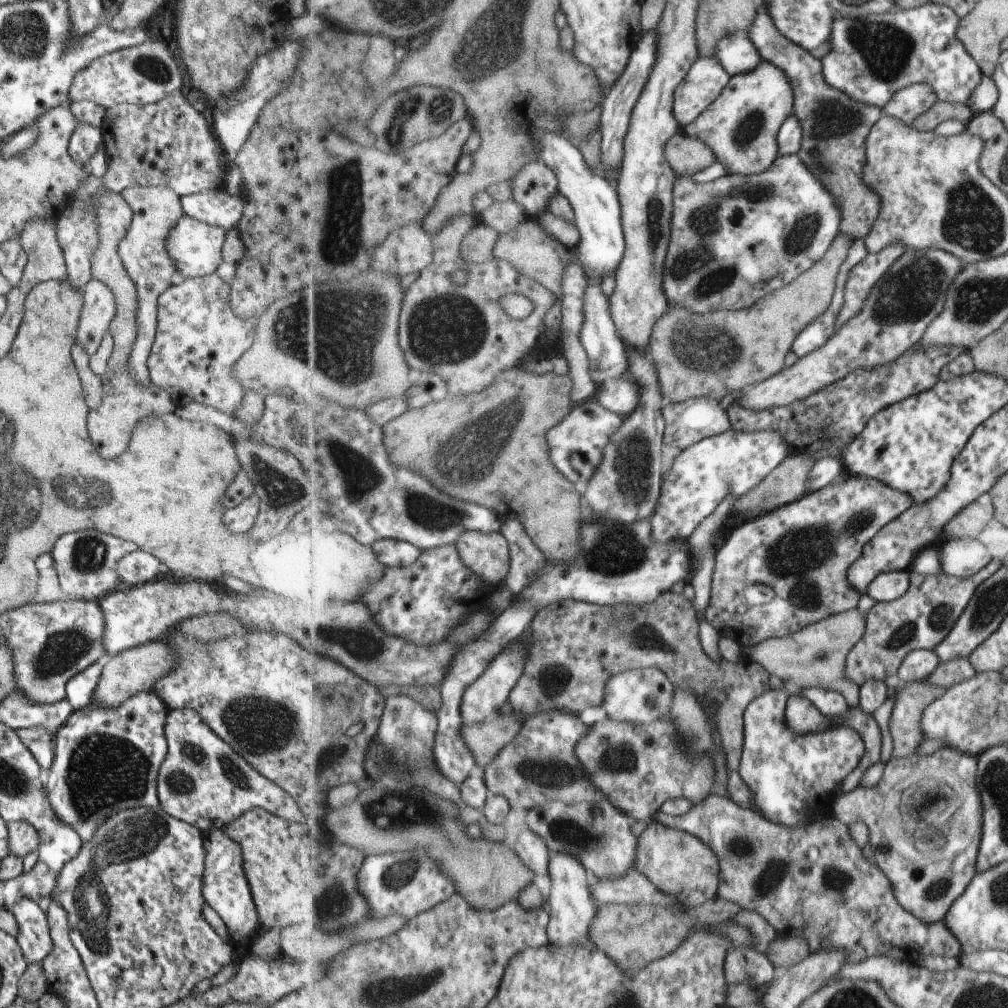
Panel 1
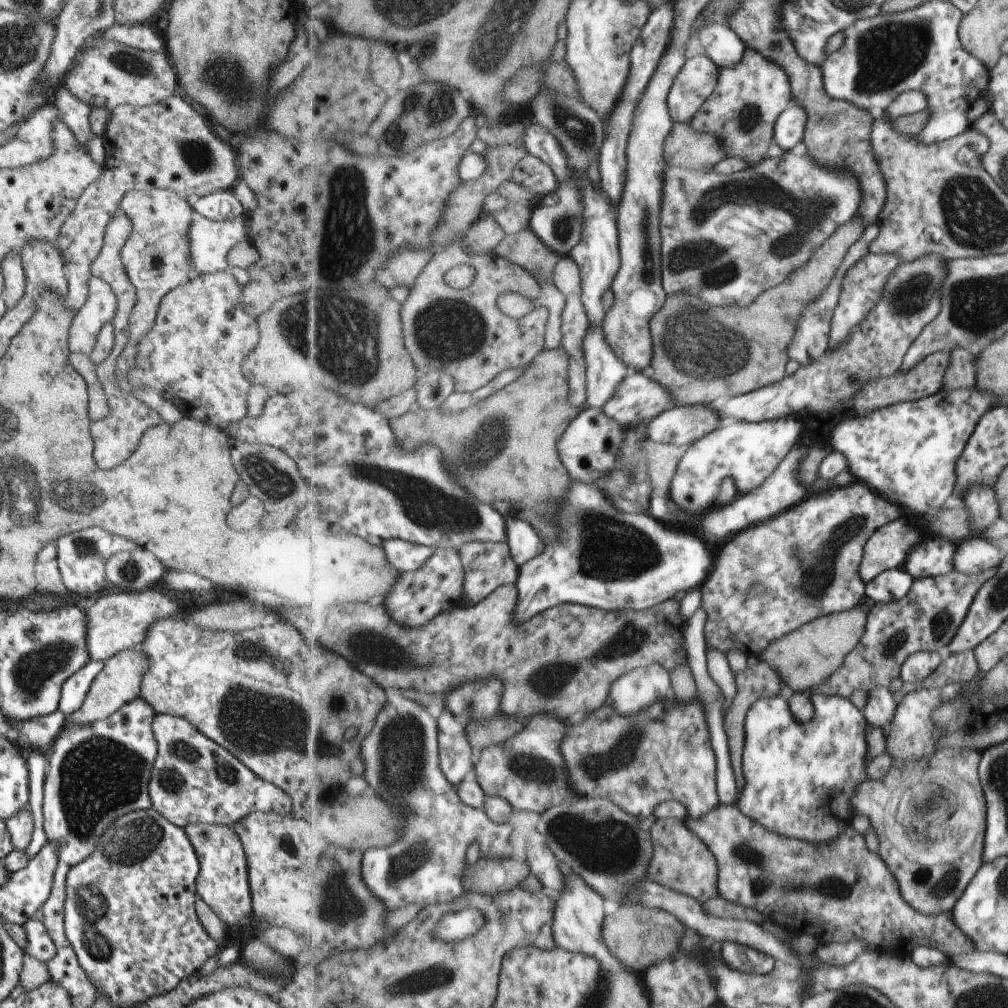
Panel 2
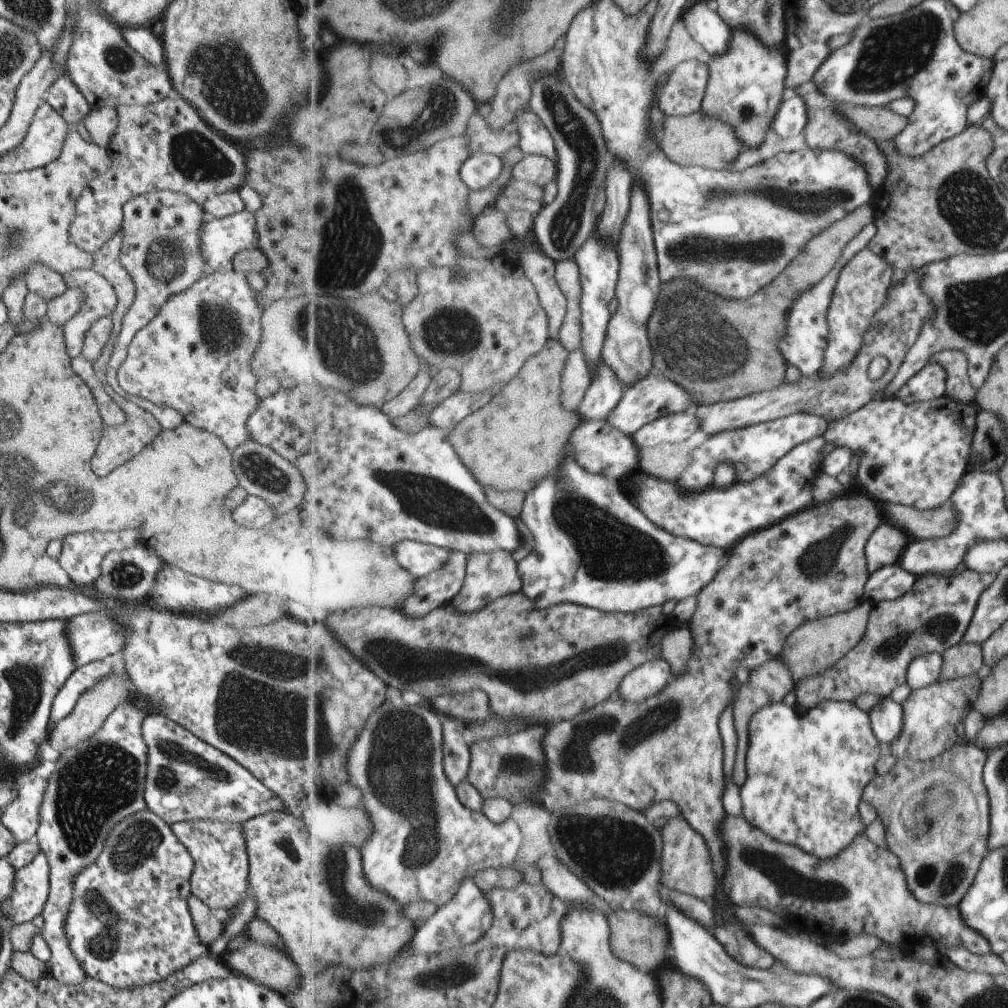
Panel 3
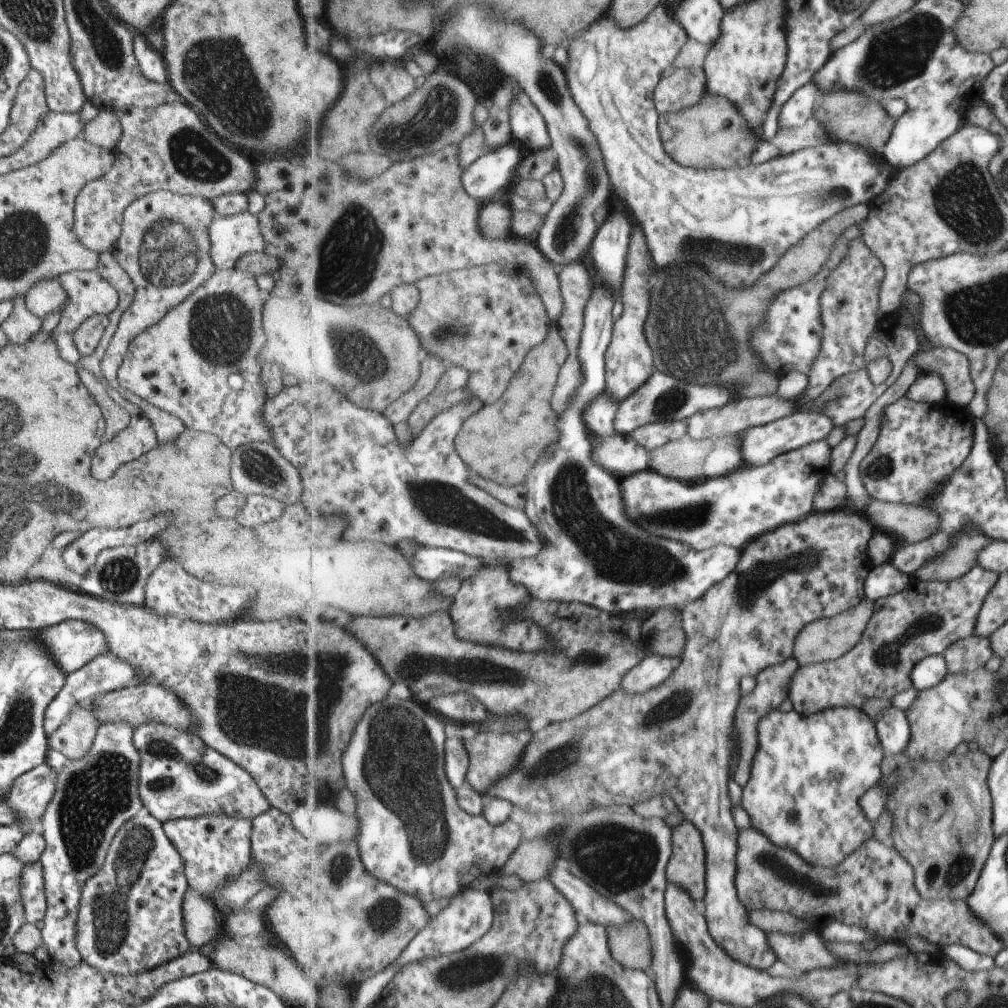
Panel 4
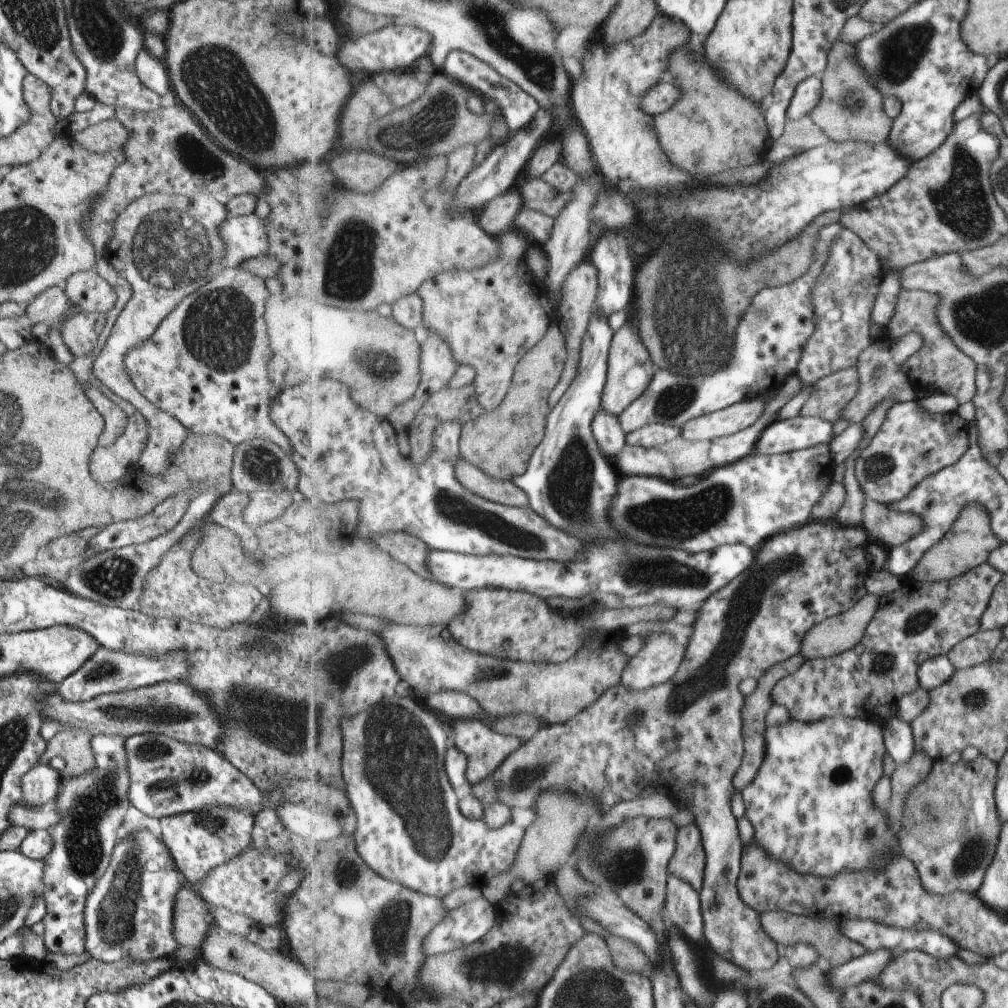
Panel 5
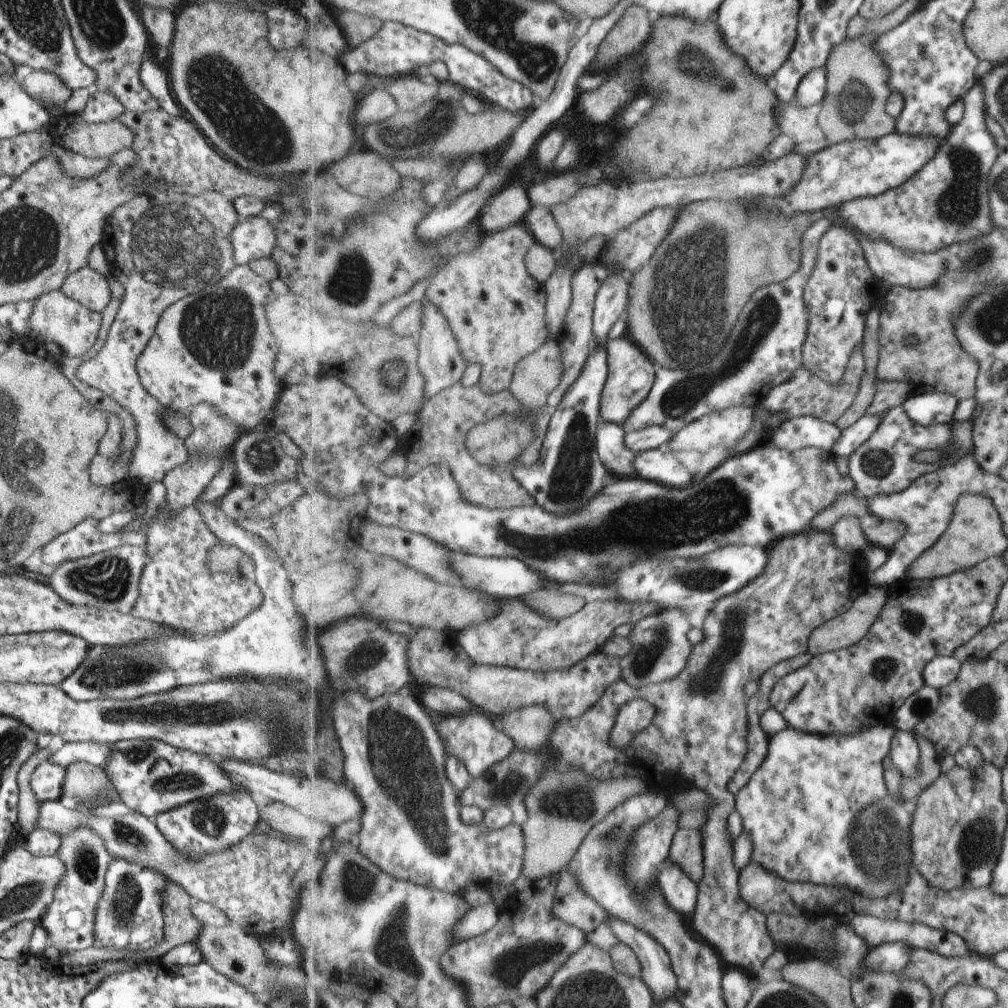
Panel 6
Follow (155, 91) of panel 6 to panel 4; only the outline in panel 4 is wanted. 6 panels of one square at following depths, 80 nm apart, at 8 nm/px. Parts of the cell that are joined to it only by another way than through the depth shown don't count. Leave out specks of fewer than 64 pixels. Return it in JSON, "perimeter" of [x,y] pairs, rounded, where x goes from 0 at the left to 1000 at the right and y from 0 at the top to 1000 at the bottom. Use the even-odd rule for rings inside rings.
{"perimeter":[[[138,32],[131,33],[131,51],[138,69],[144,76],[155,82],[166,82],[165,65],[160,51],[155,51],[147,45],[144,37]]]}

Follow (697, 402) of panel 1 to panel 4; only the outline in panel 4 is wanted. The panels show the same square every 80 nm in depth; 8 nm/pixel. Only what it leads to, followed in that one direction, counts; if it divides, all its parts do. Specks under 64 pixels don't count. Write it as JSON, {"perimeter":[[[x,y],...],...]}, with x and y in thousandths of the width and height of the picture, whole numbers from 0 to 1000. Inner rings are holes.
{"perimeter":[[[658,418],[637,423],[624,433],[641,445],[648,445],[651,442],[662,440],[665,437],[674,437],[680,431],[682,431],[681,418]]]}

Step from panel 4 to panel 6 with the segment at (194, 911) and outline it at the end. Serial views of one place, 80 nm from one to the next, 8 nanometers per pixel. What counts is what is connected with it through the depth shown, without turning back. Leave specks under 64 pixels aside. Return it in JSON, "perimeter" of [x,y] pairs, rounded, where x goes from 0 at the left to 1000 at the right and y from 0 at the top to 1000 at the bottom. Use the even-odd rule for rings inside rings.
{"perimeter":[[[165,875],[165,881],[161,885],[160,909],[163,915],[162,932],[154,938],[154,946],[148,948],[160,948],[164,943],[176,938],[181,938],[187,935],[193,936],[196,930],[196,925],[200,921],[200,917],[189,907],[188,904],[188,889],[177,877]]]}

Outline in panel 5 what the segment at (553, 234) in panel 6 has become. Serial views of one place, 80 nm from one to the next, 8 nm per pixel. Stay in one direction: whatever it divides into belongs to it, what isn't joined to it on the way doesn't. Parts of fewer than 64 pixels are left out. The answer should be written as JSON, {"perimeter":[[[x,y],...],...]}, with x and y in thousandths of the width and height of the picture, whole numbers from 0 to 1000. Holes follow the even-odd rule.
{"perimeter":[[[519,207],[509,220],[510,228],[523,234],[529,241],[539,242],[550,228],[550,216],[538,208]]]}

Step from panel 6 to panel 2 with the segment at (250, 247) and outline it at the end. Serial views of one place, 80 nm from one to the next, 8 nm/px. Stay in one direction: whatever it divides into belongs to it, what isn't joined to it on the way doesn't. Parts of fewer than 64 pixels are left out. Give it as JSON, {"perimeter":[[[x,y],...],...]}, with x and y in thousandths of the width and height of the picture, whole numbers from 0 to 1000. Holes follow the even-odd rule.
{"perimeter":[[[191,211],[186,226],[188,260],[192,274],[225,268],[224,252],[236,240],[246,238],[247,224],[243,212],[227,218],[204,218]]]}

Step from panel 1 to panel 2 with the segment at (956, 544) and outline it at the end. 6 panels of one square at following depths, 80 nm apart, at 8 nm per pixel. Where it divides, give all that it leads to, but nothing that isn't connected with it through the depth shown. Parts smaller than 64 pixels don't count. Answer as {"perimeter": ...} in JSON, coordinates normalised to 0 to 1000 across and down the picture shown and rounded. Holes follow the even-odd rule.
{"perimeter":[[[969,532],[951,539],[947,552],[947,566],[955,569],[970,569],[989,563],[994,555],[985,540]]]}

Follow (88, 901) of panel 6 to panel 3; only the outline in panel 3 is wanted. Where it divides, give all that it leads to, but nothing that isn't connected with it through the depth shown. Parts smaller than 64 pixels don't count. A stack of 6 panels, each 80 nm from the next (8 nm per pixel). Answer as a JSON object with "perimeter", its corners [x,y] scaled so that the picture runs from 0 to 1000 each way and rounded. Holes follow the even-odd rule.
{"perimeter":[[[129,695],[119,697],[90,732],[62,741],[43,786],[35,833],[45,849],[49,868],[40,927],[50,944],[49,952],[44,955],[46,965],[63,976],[82,976],[84,968],[64,929],[64,911],[72,893],[74,866],[94,855],[114,817],[145,802],[142,793],[144,738],[138,722],[144,710]]]}

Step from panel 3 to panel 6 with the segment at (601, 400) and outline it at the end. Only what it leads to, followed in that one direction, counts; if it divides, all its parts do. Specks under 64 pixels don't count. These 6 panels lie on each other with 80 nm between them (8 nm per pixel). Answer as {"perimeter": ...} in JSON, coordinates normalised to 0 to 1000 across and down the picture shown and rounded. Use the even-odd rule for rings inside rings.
{"perimeter":[[[598,417],[591,429],[594,450],[608,474],[634,473],[628,462],[631,450],[621,441],[621,430],[618,422]]]}

